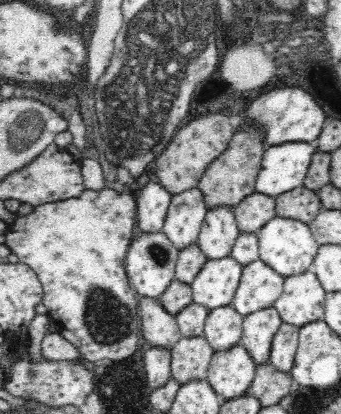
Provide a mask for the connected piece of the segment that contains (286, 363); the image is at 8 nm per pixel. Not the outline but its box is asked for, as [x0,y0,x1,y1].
[270,323,298,374]

